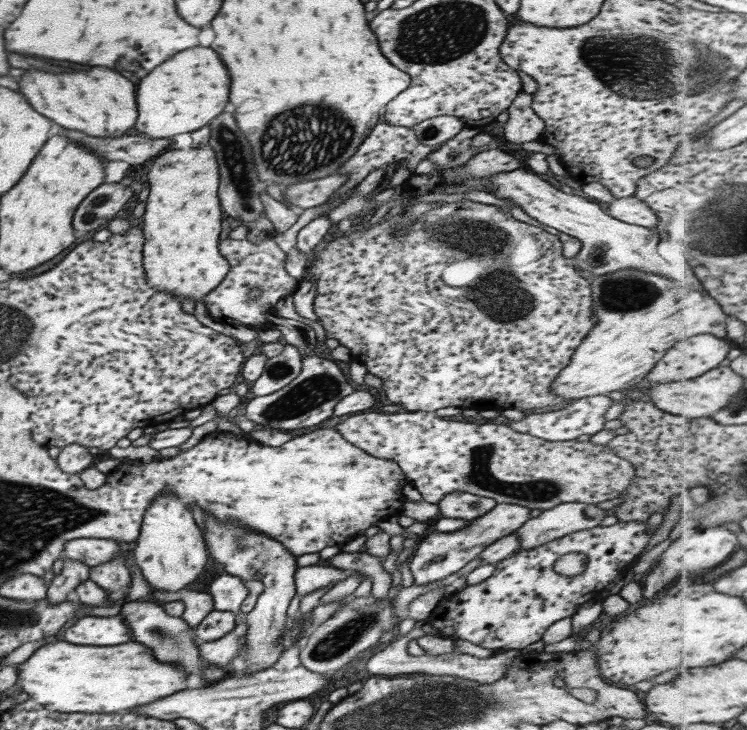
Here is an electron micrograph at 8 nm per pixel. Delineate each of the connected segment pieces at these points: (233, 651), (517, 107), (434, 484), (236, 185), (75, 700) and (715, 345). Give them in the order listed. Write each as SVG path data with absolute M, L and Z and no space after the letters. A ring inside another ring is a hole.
M233 629L229 630L223 638L207 642L197 643L197 650L200 658L205 658L204 664L216 666L217 668L229 670L229 663L242 650L244 635L234 636Z
M520 91L506 108L507 121L500 125L498 121L491 122L491 126L483 126L487 133L495 126L501 126L506 140L511 144L541 141L543 136L543 121L533 112L530 104L532 95Z
M417 411L417 412L401 412L401 413L375 413L375 412L363 412L349 415L349 417L339 424L333 426L341 438L345 442L351 442L353 446L361 448L363 452L375 456L375 458L387 458L387 460L393 460L401 472L405 474L405 478L409 480L409 484L413 485L413 488L419 492L422 496L422 499L425 502L431 504L438 504L439 500L443 498L446 494L451 492L467 492L469 494L474 494L475 496L490 498L494 500L497 504L507 503L512 505L519 505L531 509L541 509L546 513L553 506L557 504L563 504L564 502L580 502L583 504L590 504L592 506L596 505L598 502L605 502L605 500L611 500L619 496L619 493L623 493L623 490L627 489L627 485L631 485L633 477L635 477L635 466L632 466L627 460L614 456L606 446L597 446L593 445L589 441L577 441L565 440L561 442L549 442L530 434L523 434L517 432L506 424L493 424L493 423L484 423L484 424L475 424L467 423L453 420L444 420L441 417L435 417L432 412Z
M227 112L219 114L217 118L213 118L209 122L207 146L215 152L217 170L219 170L217 196L219 196L219 204L221 204L221 210L225 212L225 216L241 220L240 225L249 229L245 238L248 242L255 243L269 237L275 237L272 234L275 230L271 222L262 216L264 209L258 196L259 193L265 191L268 183L257 182L257 174L253 168L253 160L251 160L251 148L249 148L247 140L243 138L243 134L239 132L239 128L235 126L235 120L231 114L227 114Z
M133 640L119 646L49 643L38 647L17 669L17 687L51 712L130 713L131 708L187 688L187 673L181 666L157 662L151 650L145 652L145 646Z
M699 334L691 338L691 342L681 338L646 374L644 384L699 378L705 372L717 368L729 352L731 344L713 334Z

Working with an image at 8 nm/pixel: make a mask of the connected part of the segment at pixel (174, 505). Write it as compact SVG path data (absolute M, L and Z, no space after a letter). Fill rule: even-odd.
M171 492L157 494L143 512L135 548L128 555L141 571L145 582L158 597L169 598L177 590L187 589L191 582L209 565L206 546L199 528ZM187 516L187 518L185 518Z

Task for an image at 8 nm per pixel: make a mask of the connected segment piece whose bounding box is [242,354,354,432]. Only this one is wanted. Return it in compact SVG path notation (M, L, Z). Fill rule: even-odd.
M309 354L300 356L300 372L289 384L271 394L253 397L243 408L242 415L267 430L303 430L320 426L323 420L332 416L335 404L353 391L336 362Z

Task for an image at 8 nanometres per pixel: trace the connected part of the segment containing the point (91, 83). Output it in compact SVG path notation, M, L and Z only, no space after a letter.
M89 68L73 74L57 74L55 92L33 92L33 104L37 104L37 114L55 120L75 134L97 138L110 138L127 134L135 122L135 86L127 78L119 76L107 68Z

